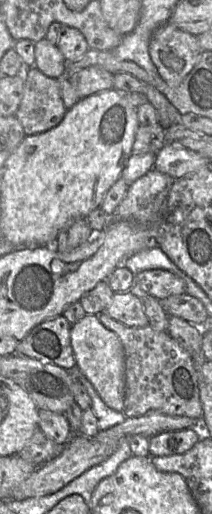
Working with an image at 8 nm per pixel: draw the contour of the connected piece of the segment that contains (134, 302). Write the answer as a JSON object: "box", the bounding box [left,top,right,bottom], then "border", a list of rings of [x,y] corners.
{"box":[106,292,149,328],"border":[[[131,292],[114,293],[112,303],[106,313],[128,327],[144,328],[149,326],[140,295],[134,295]]]}

